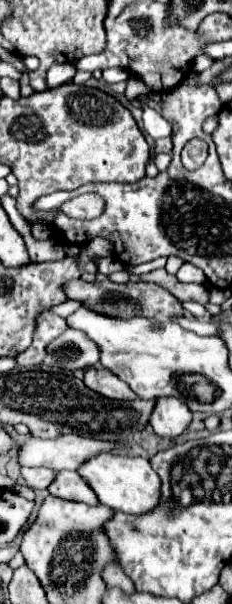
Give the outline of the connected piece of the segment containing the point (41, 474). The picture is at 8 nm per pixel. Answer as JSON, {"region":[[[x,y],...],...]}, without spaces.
{"region":[[[22,467],[22,477],[32,489],[48,489],[48,485],[56,479],[56,471],[46,467]]]}

